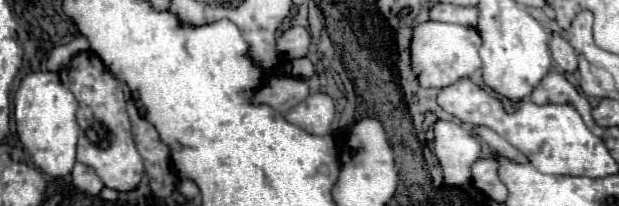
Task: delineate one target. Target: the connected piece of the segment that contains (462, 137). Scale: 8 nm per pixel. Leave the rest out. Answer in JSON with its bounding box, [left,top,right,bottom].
[435,121,481,187]

